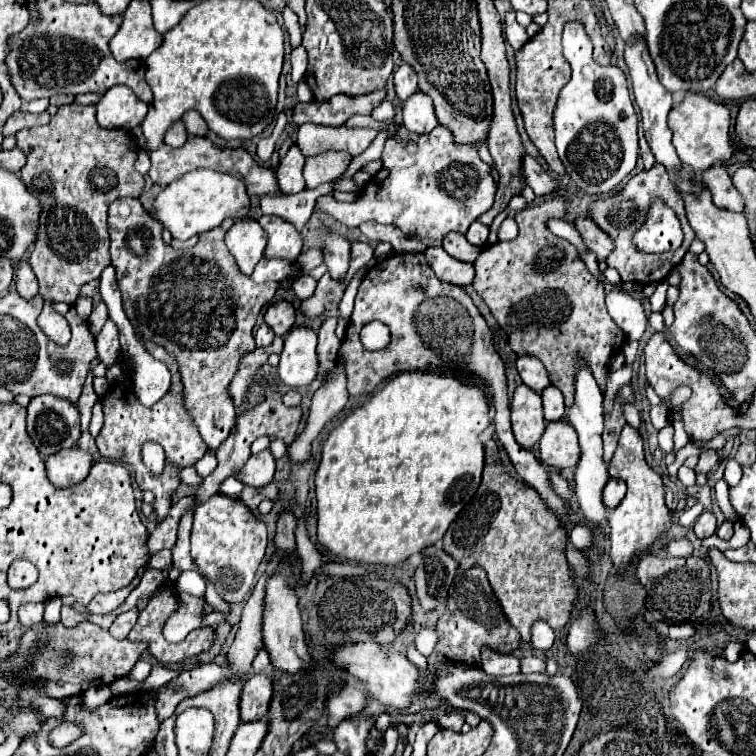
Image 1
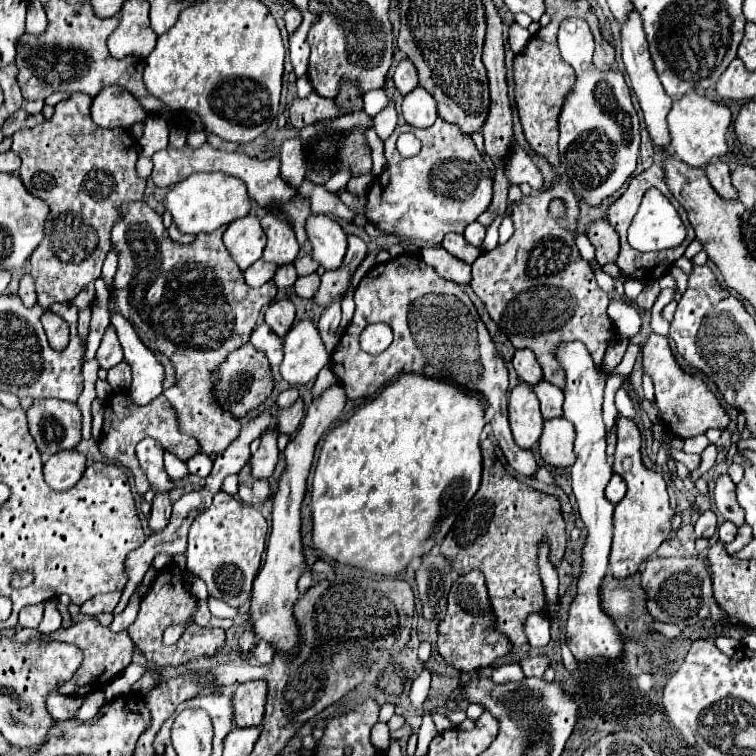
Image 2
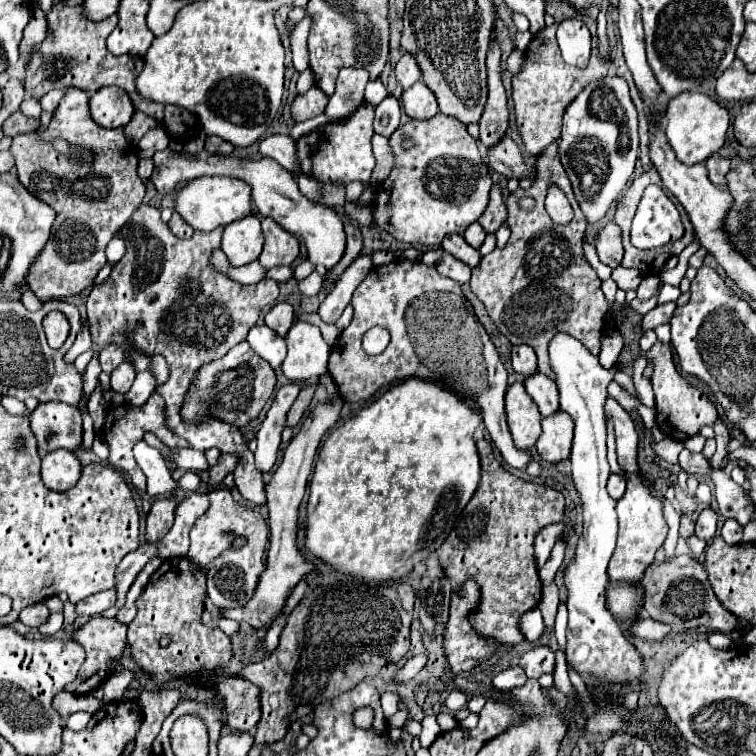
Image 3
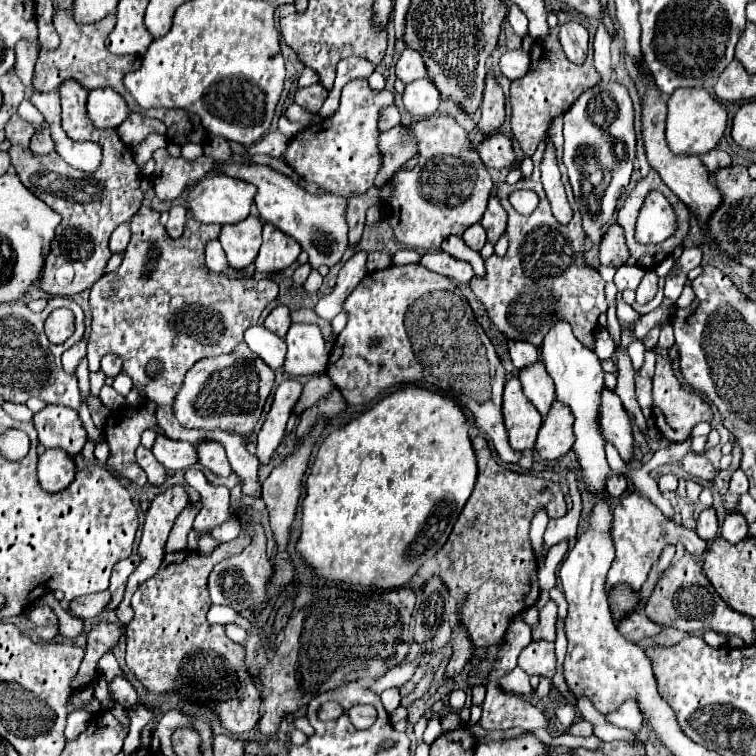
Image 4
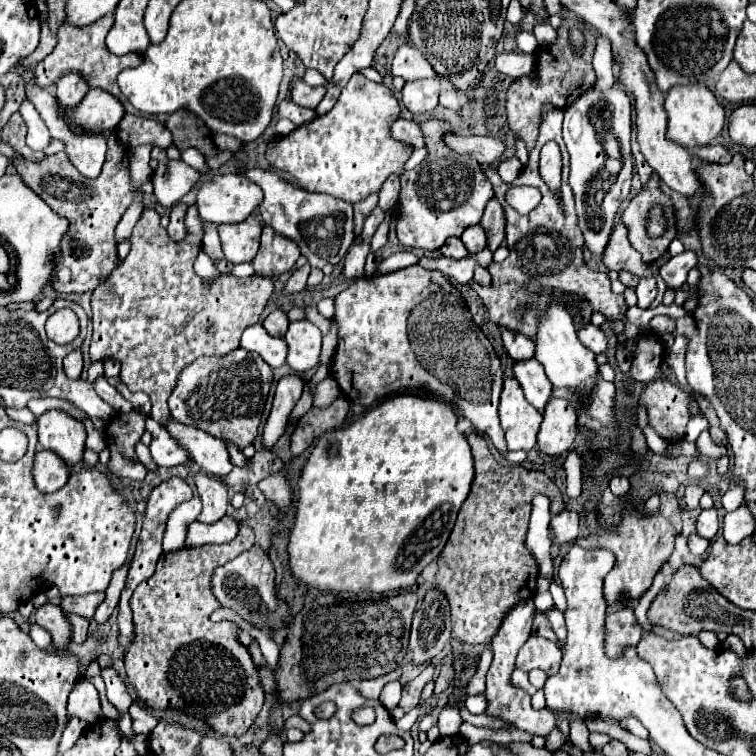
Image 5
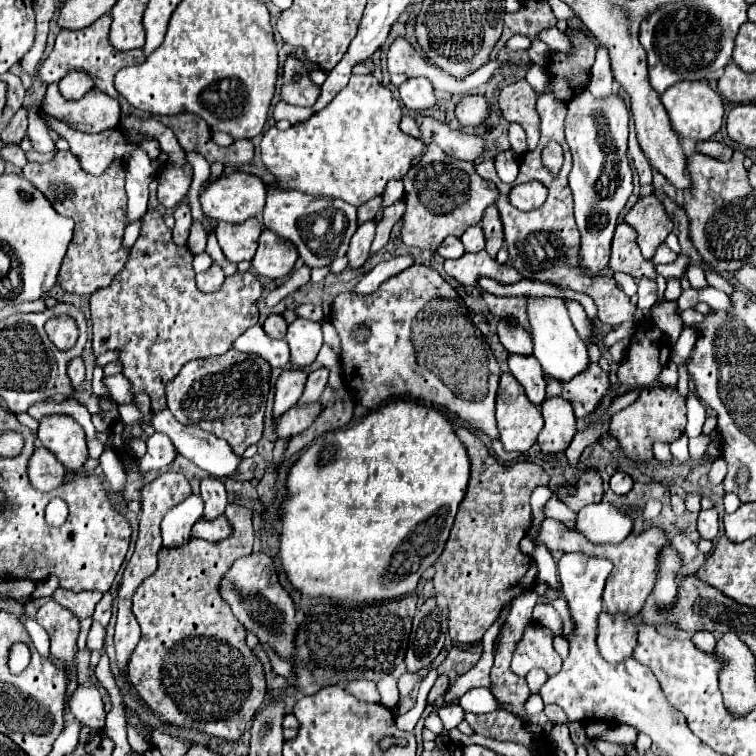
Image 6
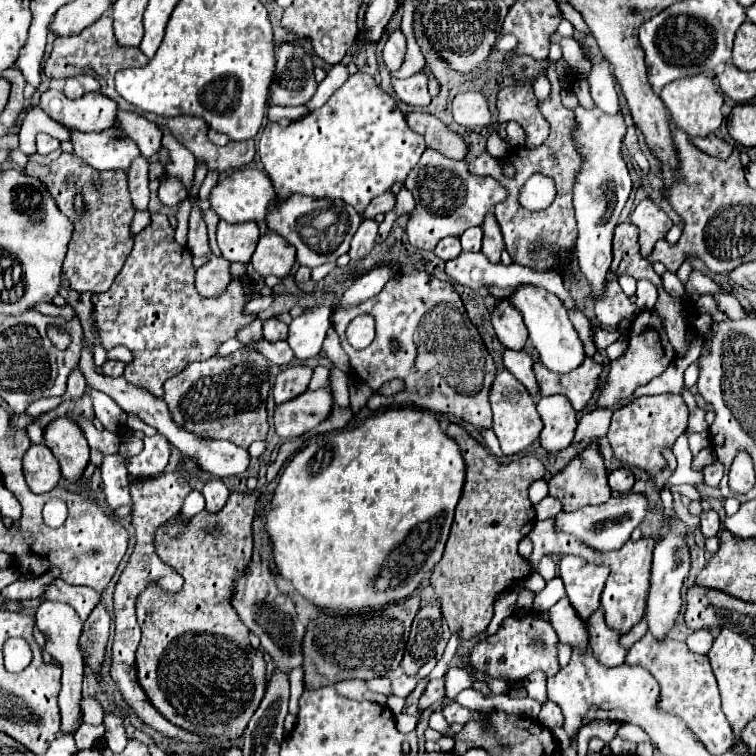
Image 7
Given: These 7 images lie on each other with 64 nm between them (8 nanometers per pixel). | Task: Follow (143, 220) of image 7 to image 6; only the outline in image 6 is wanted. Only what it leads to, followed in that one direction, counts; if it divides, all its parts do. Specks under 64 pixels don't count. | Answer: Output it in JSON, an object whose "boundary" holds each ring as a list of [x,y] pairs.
{"boundary":[[[142,218],[134,221],[132,224],[127,226],[124,233],[124,240],[123,240],[124,246],[130,249],[134,245],[135,241],[139,236],[141,225],[142,225]]]}

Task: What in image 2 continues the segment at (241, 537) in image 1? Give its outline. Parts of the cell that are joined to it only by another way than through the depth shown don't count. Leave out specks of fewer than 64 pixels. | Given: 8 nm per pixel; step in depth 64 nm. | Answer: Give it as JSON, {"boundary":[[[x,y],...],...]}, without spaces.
{"boundary":[[[216,492],[214,502],[192,524],[188,534],[186,566],[192,574],[200,576],[212,598],[218,598],[234,608],[244,606],[250,598],[254,578],[260,570],[262,554],[266,548],[266,518],[254,506],[234,500],[226,492]]]}

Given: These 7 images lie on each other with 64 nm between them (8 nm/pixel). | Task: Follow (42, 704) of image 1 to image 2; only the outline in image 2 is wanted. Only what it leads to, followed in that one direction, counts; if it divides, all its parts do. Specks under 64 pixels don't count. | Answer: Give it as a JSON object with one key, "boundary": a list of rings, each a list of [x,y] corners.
{"boundary":[[[54,692],[48,698],[48,708],[50,708],[50,712],[54,712],[56,720],[68,720],[78,712],[82,702],[84,702],[84,698],[80,698],[80,696],[64,696],[60,692]]]}

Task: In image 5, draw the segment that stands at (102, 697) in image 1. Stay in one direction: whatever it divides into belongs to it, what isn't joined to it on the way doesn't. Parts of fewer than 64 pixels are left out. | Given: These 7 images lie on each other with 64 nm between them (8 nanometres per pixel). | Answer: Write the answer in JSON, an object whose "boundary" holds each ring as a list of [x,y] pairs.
{"boundary":[[[70,718],[70,722],[64,728],[64,734],[62,734],[62,740],[60,740],[60,746],[58,746],[58,754],[64,754],[66,750],[70,750],[76,744],[76,740],[82,736],[86,726],[88,724],[78,720],[78,718]]]}

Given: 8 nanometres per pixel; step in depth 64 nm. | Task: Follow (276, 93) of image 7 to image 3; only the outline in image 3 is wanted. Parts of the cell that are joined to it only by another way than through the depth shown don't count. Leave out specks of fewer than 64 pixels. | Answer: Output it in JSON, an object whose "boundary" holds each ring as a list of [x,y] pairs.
{"boundary":[[[313,85],[308,92],[298,94],[294,104],[292,104],[294,122],[300,122],[300,120],[306,120],[306,118],[322,114],[326,102],[328,102],[328,96],[316,85]]]}

